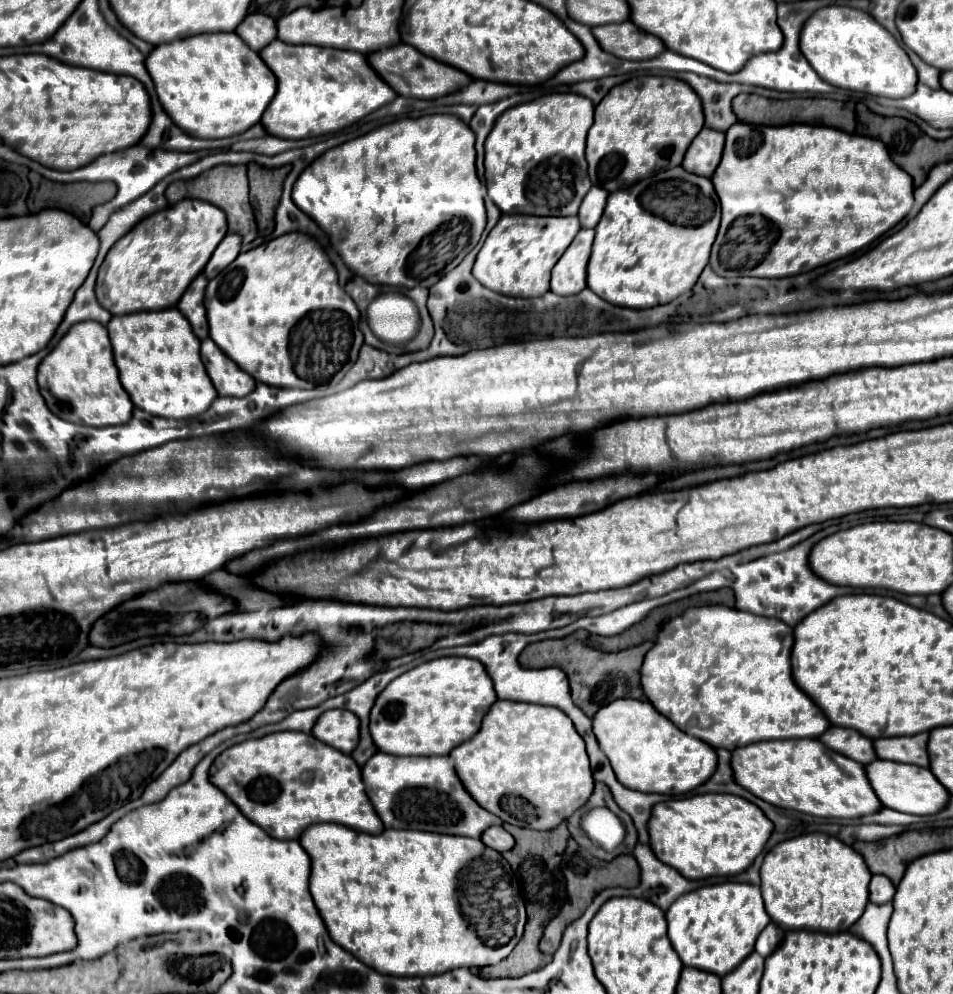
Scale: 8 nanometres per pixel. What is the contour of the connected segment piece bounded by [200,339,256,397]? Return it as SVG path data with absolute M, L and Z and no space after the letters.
M212 339L202 341L200 353L220 397L244 397L252 393L256 381L246 371L236 367L236 363L232 363L232 359L228 359Z

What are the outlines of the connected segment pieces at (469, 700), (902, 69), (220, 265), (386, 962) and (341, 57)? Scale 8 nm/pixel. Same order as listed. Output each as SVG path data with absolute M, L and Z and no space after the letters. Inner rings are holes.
M440 657L396 677L376 699L370 733L380 751L390 755L450 755L454 747L480 731L484 715L496 701L484 665L468 657Z
M830 5L818 9L800 35L800 51L814 71L830 85L878 97L900 99L916 91L918 73L898 41L866 11Z
M228 233L220 245L216 247L214 255L210 257L208 265L204 267L204 275L206 279L214 279L222 269L226 269L240 253L240 245L242 245L242 237L236 233Z
M318 823L300 835L300 843L312 859L310 893L330 937L378 973L428 977L458 967L488 967L504 961L514 949L514 945L500 949L486 947L464 921L456 901L458 873L462 867L482 855L498 863L504 861L500 853L488 849L480 839L402 829L384 829L380 835L370 835L338 823Z
M276 39L264 47L260 57L278 77L276 99L272 99L272 105L262 115L266 131L274 137L306 139L336 133L396 99L396 91L368 67L366 55L354 51L288 45Z

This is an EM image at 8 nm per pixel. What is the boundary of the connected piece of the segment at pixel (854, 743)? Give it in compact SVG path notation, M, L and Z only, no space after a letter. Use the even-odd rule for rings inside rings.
M830 727L824 735L820 735L820 741L826 747L832 747L834 751L858 761L858 763L872 763L878 759L874 747L872 747L872 739L860 735L858 731L846 729L846 727Z

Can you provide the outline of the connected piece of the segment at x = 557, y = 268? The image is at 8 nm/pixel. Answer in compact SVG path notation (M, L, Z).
M580 229L574 243L564 251L552 269L550 289L556 295L576 295L586 287L586 265L592 252L592 229Z

